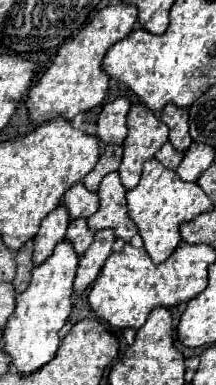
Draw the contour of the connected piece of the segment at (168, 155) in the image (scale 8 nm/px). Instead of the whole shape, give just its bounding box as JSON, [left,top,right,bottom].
[154,143,184,169]

